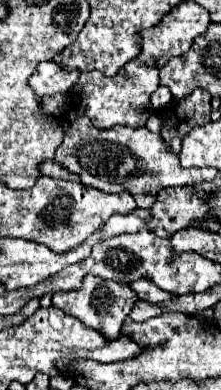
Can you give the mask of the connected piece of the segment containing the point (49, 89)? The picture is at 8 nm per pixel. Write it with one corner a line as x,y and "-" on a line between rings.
46,61
36,67
28,85
34,87
36,97
52,97
52,95
68,95
78,81
80,71
62,71
58,63

